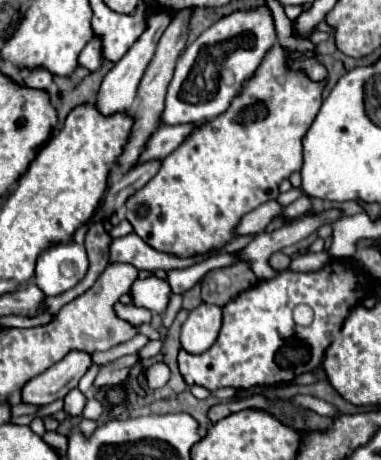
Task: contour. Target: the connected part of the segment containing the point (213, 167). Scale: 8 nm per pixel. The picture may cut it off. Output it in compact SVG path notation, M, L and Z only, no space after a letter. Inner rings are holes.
M276 43L256 69L256 73L244 81L240 93L232 99L230 107L192 131L192 137L162 159L160 171L148 185L138 189L126 201L126 219L134 227L134 233L142 237L152 249L176 255L176 257L196 257L220 251L226 243L234 241L236 225L244 213L256 209L258 205L278 197L278 185L290 177L290 173L302 169L302 137L312 125L320 105L322 91L328 79L312 81L304 71L294 71L288 67L290 53L280 43ZM140 205L148 205L146 217L136 217L134 211Z

